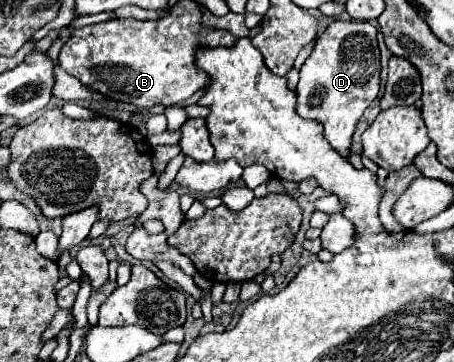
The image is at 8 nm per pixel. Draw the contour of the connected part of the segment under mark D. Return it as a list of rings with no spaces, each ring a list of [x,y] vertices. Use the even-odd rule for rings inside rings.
[[[333,21],[301,67],[301,79],[295,89],[297,113],[305,119],[317,119],[325,131],[323,137],[331,147],[347,155],[351,147],[351,135],[359,123],[363,111],[379,93],[379,47],[377,29],[369,21]]]

